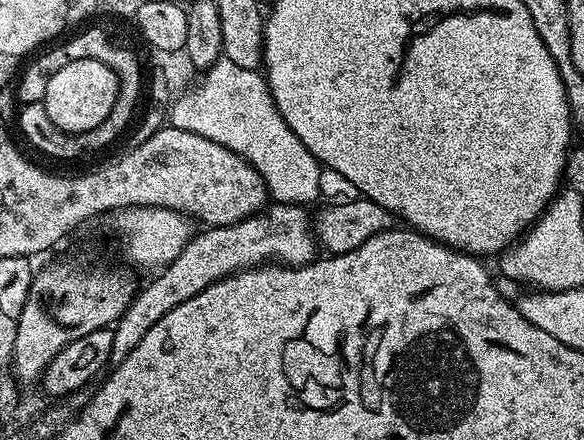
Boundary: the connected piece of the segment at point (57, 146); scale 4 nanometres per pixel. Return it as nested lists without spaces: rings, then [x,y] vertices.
[[[86,32],[79,38],[78,44],[74,40],[70,40],[62,48],[63,57],[66,60],[95,60],[96,62],[104,62],[104,66],[108,66],[114,70],[118,79],[118,97],[116,98],[116,106],[112,106],[112,114],[108,114],[108,118],[104,118],[104,122],[100,126],[96,126],[91,132],[80,132],[71,134],[62,132],[48,118],[45,110],[33,112],[32,109],[23,107],[17,113],[16,125],[20,131],[26,135],[26,140],[38,152],[43,152],[46,156],[51,156],[54,160],[74,160],[77,156],[82,156],[85,152],[94,152],[97,148],[106,148],[122,131],[131,127],[130,119],[134,116],[134,107],[138,104],[138,95],[144,92],[144,76],[142,80],[142,68],[138,65],[138,60],[126,48],[121,48],[118,44],[113,44],[108,37],[102,32]]]

